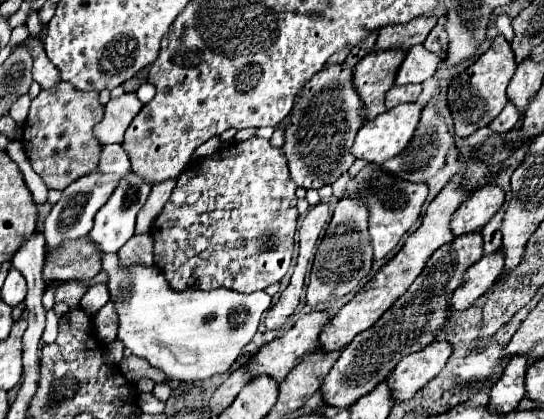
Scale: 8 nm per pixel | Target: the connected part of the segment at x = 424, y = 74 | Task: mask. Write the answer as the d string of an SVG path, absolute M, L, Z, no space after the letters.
M413 46L407 56L405 62L401 64L395 84L411 84L411 82L425 82L429 80L437 66L441 62L439 54L433 54L429 50L425 50L423 46Z

